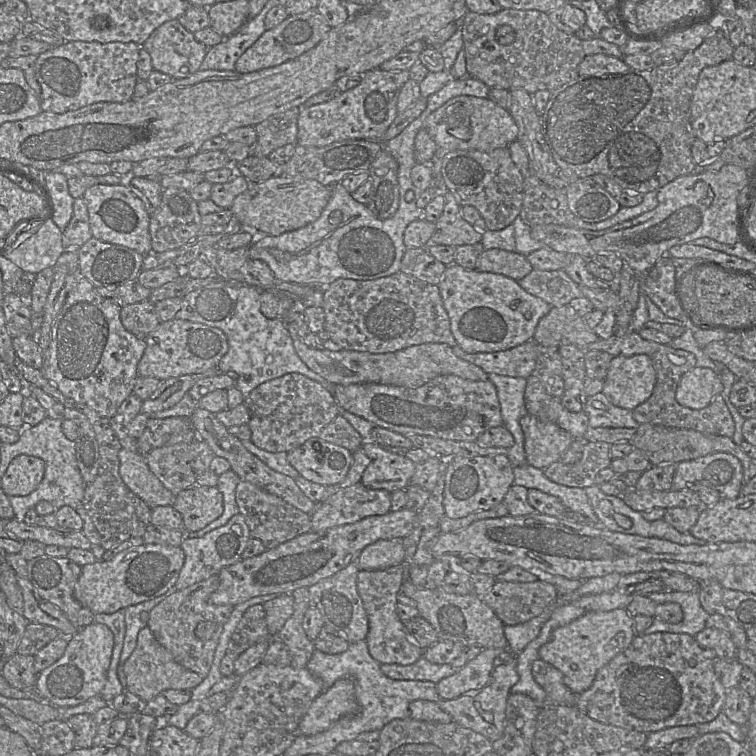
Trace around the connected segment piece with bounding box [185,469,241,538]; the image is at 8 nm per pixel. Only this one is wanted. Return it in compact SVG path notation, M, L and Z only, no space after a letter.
M232 470L219 475L217 488L223 495L223 513L201 530L185 532L185 537L202 537L208 532L225 525L234 515L239 513L236 502L236 488L241 479Z

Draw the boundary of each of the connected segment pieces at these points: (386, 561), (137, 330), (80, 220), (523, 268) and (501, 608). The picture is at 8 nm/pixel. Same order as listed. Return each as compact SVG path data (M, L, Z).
M383 539L366 546L356 562L360 570L381 570L403 564L404 558L402 539Z
M149 300L122 307L120 319L127 331L143 340L161 323L155 304Z
M83 198L74 199L72 218L62 231L64 251L78 251L92 237L85 201Z
M494 248L481 253L475 269L480 272L501 274L519 281L527 276L533 267L522 254Z
M544 580L534 582L496 581L493 587L482 597L504 625L517 625L540 615L557 597L554 585Z

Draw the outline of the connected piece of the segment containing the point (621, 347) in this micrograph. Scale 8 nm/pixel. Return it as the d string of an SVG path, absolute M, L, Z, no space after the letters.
M635 331L631 333L627 333L624 336L616 336L615 334L613 334L611 337L607 339L600 338L598 341L594 343L590 343L585 347L579 347L579 348L584 348L586 353L591 350L600 350L600 351L607 352L611 354L612 356L633 356L633 355L638 355L638 354L644 354L650 358L656 371L656 384L650 398L647 399L642 404L638 405L632 411L634 419L639 424L650 423L653 425L661 425L664 427L672 427L672 428L678 428L678 429L693 429L704 434L726 436L729 438L733 437L734 431L735 431L735 423L726 405L726 402L724 398L722 397L722 394L717 395L707 407L700 410L693 410L693 409L684 407L680 405L676 400L676 390L677 390L681 377L686 372L697 367L696 358L692 353L682 350L682 349L673 348L670 345L665 345L665 344L654 342L654 341L645 340L642 337L640 337L640 334L638 332L635 332Z

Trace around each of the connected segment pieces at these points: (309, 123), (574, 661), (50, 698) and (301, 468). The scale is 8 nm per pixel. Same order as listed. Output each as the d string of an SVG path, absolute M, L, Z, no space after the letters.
M372 69L363 74L356 87L327 102L303 107L298 117L296 145L324 147L343 140L371 140L382 143L385 132L398 115L400 90L409 79L409 70Z
M626 608L591 611L557 628L538 653L542 660L561 671L566 686L576 695L580 695L592 685L597 672L625 650L635 636L634 617Z
M93 622L68 638L63 656L38 674L36 689L50 704L73 707L100 696L105 686L114 647L114 635L104 624Z
M318 436L287 452L287 460L303 478L329 486L346 477L353 453Z

